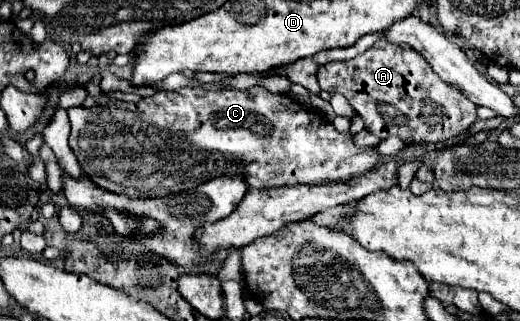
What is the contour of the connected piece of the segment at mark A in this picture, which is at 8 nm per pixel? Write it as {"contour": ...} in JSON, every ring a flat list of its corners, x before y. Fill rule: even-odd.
{"contour":[[385,39,377,41,375,47,351,61,321,65,317,81,323,91,341,93,365,121,365,129,379,139,397,135,405,143,443,143,461,137,467,127,477,121,477,107,461,97,457,89,445,85,411,45,399,45]]}

